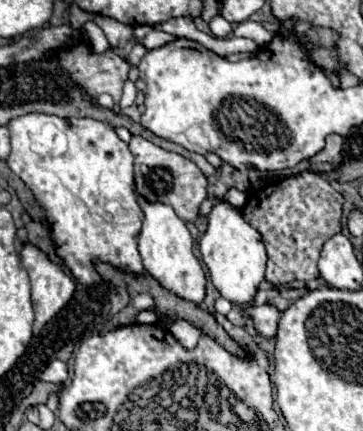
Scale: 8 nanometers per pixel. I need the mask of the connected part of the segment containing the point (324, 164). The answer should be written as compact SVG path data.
M328 135L326 137L326 147L304 161L304 167L308 171L314 171L314 173L328 173L332 169L336 169L340 165L340 147L342 147L344 139L340 135Z

